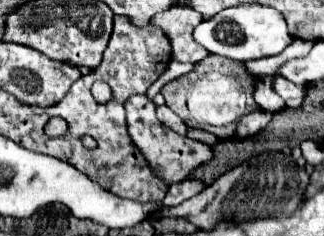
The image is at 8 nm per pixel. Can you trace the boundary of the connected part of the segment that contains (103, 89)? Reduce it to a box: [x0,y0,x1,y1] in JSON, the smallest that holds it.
[91,81,112,103]

